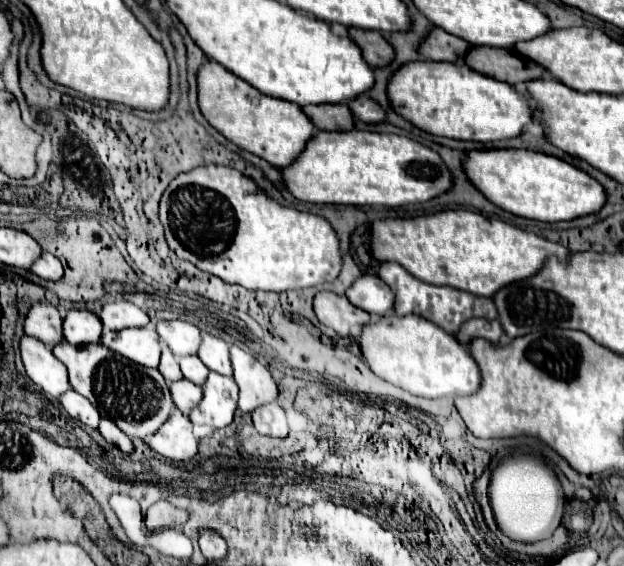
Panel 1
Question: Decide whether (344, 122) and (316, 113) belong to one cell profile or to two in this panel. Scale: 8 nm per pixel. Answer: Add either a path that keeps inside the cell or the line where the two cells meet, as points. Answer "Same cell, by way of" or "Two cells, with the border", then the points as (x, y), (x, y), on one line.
Same cell, by way of (332, 112)

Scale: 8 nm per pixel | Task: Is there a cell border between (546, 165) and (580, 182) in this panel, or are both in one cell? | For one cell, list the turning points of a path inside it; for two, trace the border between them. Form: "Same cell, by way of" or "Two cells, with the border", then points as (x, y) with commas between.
Same cell, by way of (565, 169)

